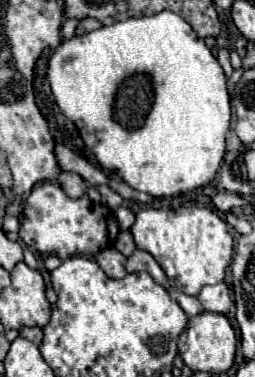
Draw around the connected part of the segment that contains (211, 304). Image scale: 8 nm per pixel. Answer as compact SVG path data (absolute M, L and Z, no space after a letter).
M225 282L204 286L198 294L198 300L204 306L204 310L216 314L226 314L233 306L232 291Z

